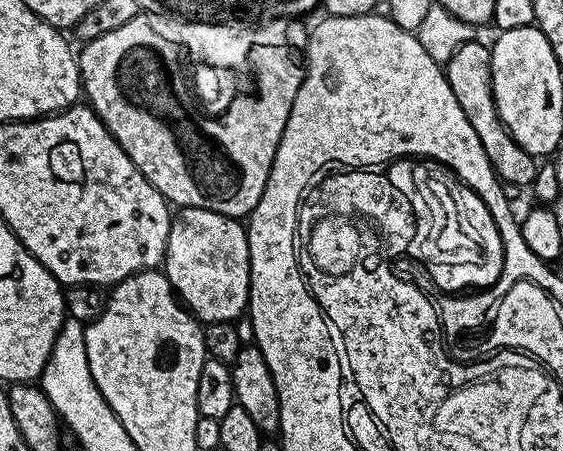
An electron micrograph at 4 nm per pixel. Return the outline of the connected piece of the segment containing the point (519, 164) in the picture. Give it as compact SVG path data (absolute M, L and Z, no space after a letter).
M476 39L457 47L457 55L453 55L453 59L449 59L445 66L447 82L449 87L453 87L453 95L457 95L457 103L461 103L461 111L465 111L465 119L469 119L473 131L477 131L481 147L485 147L486 164L491 165L499 180L508 186L530 186L535 180L536 158L530 157L515 142L497 111L491 82L491 51L481 41Z

